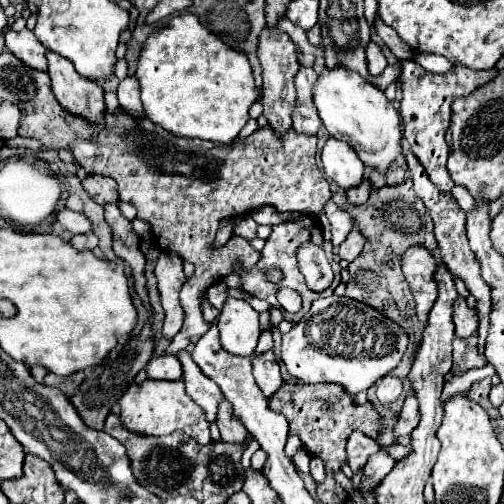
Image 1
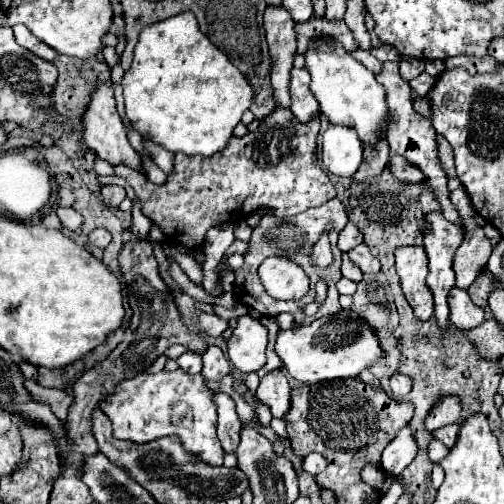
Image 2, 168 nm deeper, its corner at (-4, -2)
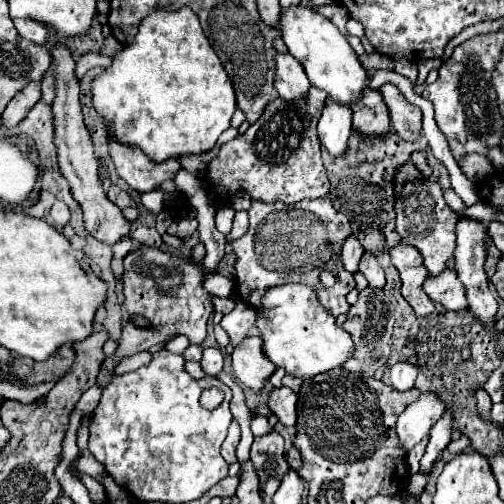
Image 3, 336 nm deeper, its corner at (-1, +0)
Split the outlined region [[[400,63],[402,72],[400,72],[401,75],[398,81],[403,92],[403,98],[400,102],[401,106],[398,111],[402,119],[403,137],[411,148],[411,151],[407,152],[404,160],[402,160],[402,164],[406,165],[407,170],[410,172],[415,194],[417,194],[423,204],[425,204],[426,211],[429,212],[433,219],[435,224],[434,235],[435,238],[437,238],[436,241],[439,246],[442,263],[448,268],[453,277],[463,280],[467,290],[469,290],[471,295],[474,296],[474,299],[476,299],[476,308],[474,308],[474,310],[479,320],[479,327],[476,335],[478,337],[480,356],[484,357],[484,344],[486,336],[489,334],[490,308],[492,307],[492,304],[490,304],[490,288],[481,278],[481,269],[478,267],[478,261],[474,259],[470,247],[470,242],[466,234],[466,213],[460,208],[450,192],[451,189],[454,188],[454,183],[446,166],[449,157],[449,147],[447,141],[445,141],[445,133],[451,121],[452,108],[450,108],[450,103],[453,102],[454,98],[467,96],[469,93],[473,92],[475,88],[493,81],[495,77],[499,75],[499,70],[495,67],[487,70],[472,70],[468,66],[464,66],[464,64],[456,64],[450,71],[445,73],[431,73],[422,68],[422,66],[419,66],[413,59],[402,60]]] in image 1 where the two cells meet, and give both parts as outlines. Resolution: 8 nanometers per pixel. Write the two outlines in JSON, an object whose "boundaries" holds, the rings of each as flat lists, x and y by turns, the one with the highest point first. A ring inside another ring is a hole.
{"boundaries":[[[413,59,400,62,402,72,398,81,403,92,399,113,402,119,403,137,410,146,410,150,417,156,425,167,429,180,442,191,454,188,453,179,447,169,449,147,445,141,445,133,451,121,450,103,454,98,467,96,483,84,488,84,499,75,497,68,487,70,472,70,464,64,456,64,445,73,431,73]],[[413,151,407,152,404,160,402,160,402,164,406,165,407,170,410,172,415,194,417,194,423,204,425,204,426,211,429,212,433,219,435,224,434,235,435,238,437,238,436,241,439,246,442,263,448,268,453,277,463,280,467,290,469,290,471,295,474,296,474,299,476,299,476,308,474,308,474,310,479,320,476,335,478,337,480,356,484,357,484,344,486,336,489,334,489,317,492,304,490,304,490,288,481,278,481,269,478,267,477,259,474,259,466,234,466,213,460,208,459,204,457,204,450,191,442,191,429,180,429,176,427,176,427,172,425,172,425,167,419,162,417,156,413,154]]]}

